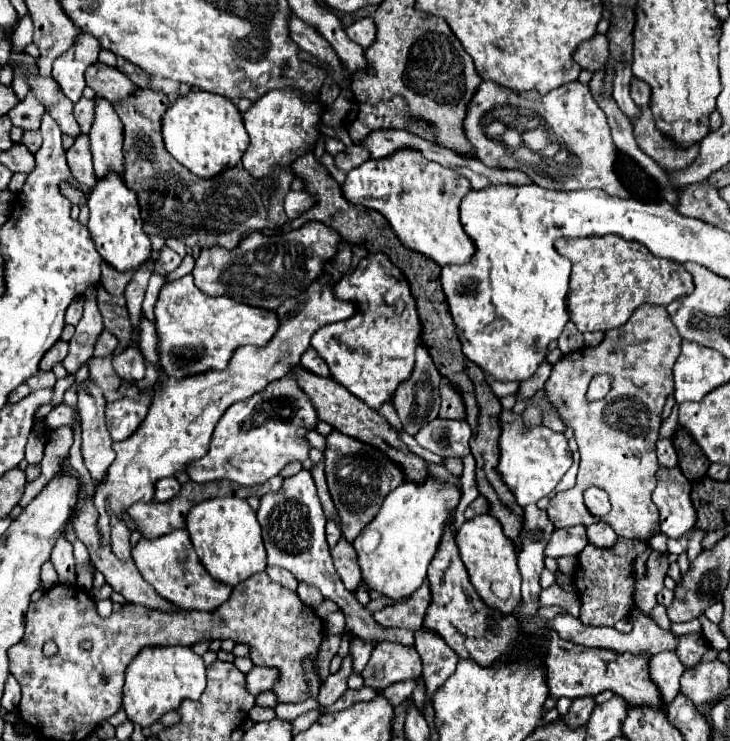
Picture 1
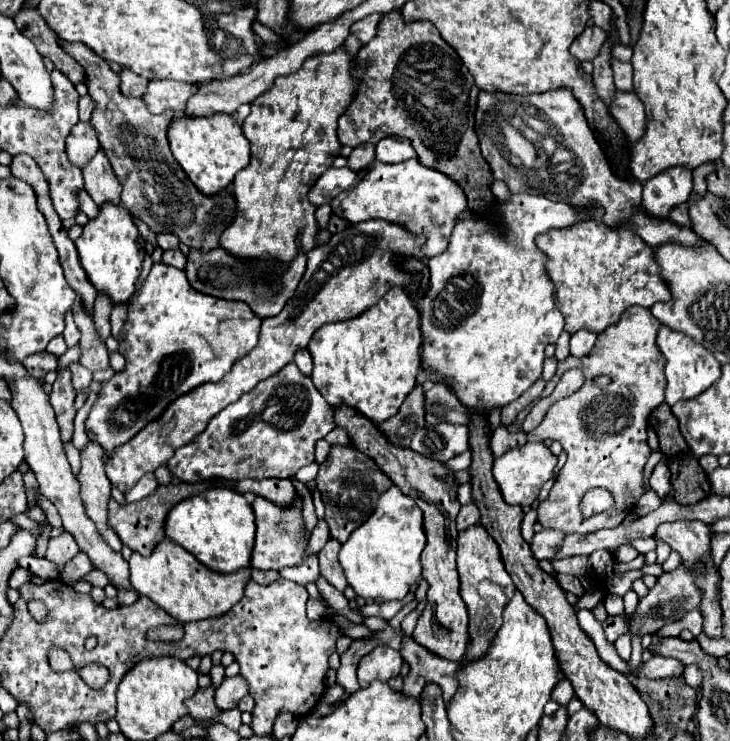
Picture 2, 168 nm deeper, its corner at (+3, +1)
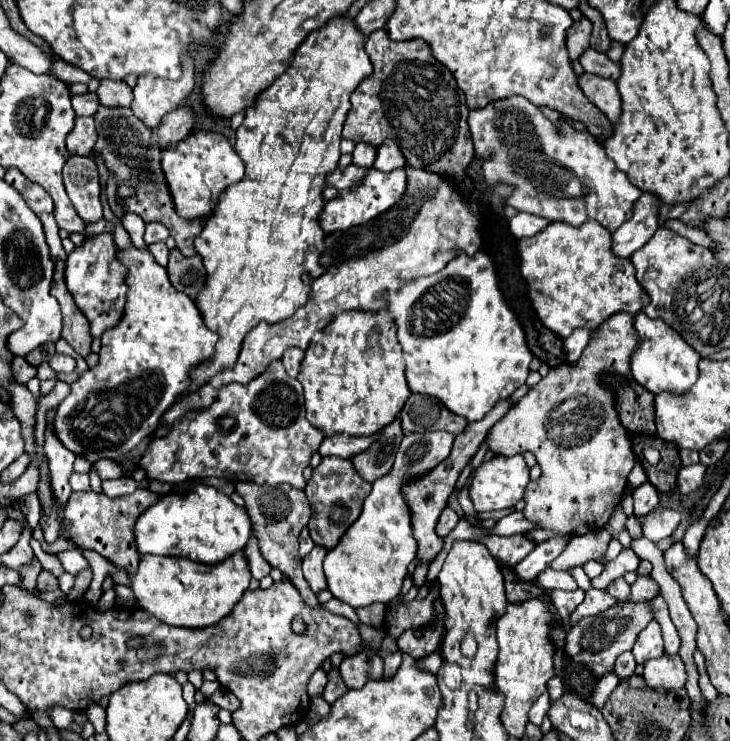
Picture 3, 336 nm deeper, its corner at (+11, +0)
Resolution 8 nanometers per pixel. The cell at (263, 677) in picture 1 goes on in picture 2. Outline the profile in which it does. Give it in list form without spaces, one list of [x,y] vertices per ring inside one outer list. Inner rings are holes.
[[[234,676],[234,678],[226,678],[214,692],[214,700],[216,706],[224,712],[224,710],[232,710],[238,706],[238,700],[242,696],[248,694],[248,684],[244,682],[244,678]]]

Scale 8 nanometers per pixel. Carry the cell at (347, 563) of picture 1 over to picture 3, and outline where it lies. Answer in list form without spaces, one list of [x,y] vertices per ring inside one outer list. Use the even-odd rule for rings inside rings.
[[[316,545],[310,555],[306,555],[302,559],[302,571],[304,571],[304,577],[308,581],[308,585],[312,587],[314,593],[320,593],[326,589],[326,575],[322,571],[322,563],[324,563],[324,557],[326,557],[326,547],[322,545]]]

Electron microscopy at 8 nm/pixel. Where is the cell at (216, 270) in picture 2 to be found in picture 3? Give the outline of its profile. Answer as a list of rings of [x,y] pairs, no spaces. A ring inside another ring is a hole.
[[[172,249],[166,269],[168,269],[170,283],[192,299],[196,299],[196,295],[206,285],[206,269],[198,253],[192,257],[184,257],[180,249]]]

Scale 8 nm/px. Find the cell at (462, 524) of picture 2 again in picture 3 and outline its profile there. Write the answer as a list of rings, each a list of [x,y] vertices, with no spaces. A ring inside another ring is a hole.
[[[446,507],[444,511],[442,511],[442,515],[440,515],[440,521],[438,521],[438,525],[436,525],[436,531],[438,531],[438,535],[440,537],[446,537],[446,535],[450,535],[450,531],[458,525],[458,521],[460,521],[460,515],[454,511],[454,509],[450,509],[450,507]]]

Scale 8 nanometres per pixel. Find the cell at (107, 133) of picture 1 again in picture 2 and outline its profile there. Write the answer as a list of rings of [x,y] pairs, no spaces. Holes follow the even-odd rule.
[[[102,150],[88,164],[84,164],[82,176],[84,190],[88,192],[88,196],[92,196],[98,208],[102,204],[120,204],[120,182],[114,176],[112,166]]]

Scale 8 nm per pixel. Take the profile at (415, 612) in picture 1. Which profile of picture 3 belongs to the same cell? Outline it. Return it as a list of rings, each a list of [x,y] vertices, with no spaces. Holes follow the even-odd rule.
[[[332,667],[330,673],[328,673],[328,685],[326,685],[322,697],[324,697],[328,703],[334,703],[334,701],[336,701],[338,697],[342,697],[346,691],[348,691],[348,687],[344,685],[344,681],[342,681],[342,677],[340,677],[338,667]]]

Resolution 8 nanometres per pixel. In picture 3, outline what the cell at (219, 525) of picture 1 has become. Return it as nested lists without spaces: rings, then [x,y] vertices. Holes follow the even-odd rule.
[[[200,484],[187,493],[171,491],[152,505],[152,509],[146,509],[146,513],[140,515],[140,521],[136,521],[136,543],[140,545],[140,555],[178,555],[216,565],[246,545],[250,527],[250,515],[244,507],[238,507],[218,489]]]

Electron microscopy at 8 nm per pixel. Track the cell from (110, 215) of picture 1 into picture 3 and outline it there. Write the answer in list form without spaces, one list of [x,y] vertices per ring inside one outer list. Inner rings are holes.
[[[100,233],[94,237],[86,237],[82,245],[74,247],[74,251],[68,255],[66,261],[66,271],[64,271],[66,285],[76,299],[76,305],[90,321],[92,337],[100,337],[106,329],[116,325],[124,313],[126,291],[128,291],[126,267],[116,257],[116,253],[118,247],[114,243],[112,233]]]

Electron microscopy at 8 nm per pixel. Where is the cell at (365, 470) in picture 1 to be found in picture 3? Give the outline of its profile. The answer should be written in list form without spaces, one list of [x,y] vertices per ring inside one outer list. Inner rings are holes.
[[[322,457],[320,465],[314,469],[312,479],[308,481],[304,491],[312,505],[312,519],[308,523],[310,535],[316,545],[320,543],[326,549],[332,549],[340,541],[344,531],[360,517],[362,503],[368,497],[368,493],[372,491],[372,483],[368,483],[356,475],[356,469],[350,459]]]

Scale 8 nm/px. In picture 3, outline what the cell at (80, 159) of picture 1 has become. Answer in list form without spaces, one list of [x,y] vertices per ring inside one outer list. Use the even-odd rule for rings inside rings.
[[[78,117],[74,129],[66,137],[66,147],[72,155],[90,155],[96,143],[96,127],[92,117]]]

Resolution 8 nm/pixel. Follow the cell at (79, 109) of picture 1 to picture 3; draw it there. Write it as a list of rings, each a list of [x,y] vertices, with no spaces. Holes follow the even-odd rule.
[[[96,93],[72,95],[72,107],[74,107],[78,117],[90,117],[98,109],[98,97],[96,97]]]

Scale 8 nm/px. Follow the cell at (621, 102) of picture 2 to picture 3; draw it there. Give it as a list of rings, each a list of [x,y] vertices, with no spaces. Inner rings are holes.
[[[582,73],[578,79],[578,85],[584,91],[584,95],[596,107],[600,107],[600,111],[606,113],[606,117],[616,125],[622,113],[622,97],[618,93],[616,83],[612,79],[596,77],[592,73]]]

